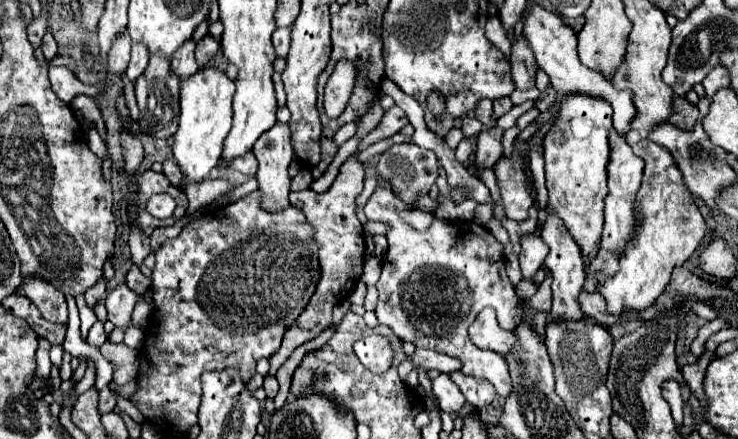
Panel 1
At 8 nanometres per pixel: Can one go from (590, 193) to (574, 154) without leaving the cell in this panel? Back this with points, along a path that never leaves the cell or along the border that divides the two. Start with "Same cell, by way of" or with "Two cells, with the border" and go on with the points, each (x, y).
Same cell, by way of (579, 175)

